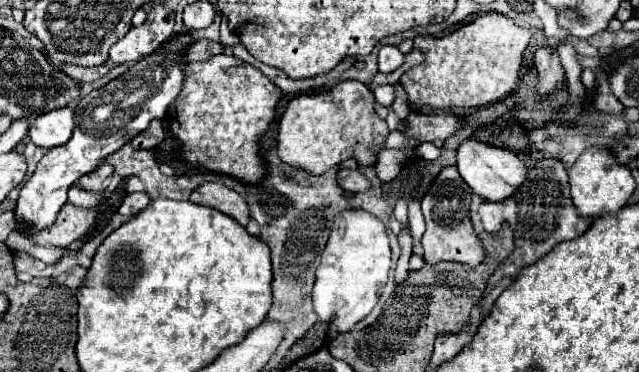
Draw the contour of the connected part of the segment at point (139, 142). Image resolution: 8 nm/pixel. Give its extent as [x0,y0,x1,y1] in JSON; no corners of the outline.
[130,120,166,148]

